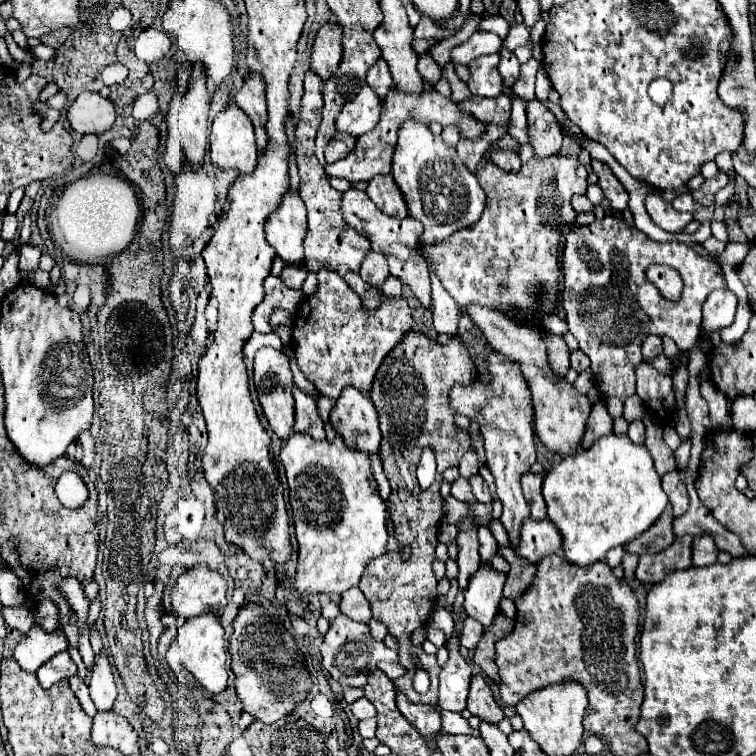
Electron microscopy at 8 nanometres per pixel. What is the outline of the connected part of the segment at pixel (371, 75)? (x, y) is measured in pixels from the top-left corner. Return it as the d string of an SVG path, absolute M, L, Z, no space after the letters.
M380 57L368 71L368 85L380 95L380 99L384 99L384 95L388 93L392 79L390 79L390 71L386 67L386 61Z

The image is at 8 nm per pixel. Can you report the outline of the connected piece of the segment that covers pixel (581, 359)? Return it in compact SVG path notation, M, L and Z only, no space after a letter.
M576 349L576 351L570 353L570 367L574 367L578 373L584 371L584 369L588 369L588 365L590 365L590 361L588 361L588 357L580 349Z

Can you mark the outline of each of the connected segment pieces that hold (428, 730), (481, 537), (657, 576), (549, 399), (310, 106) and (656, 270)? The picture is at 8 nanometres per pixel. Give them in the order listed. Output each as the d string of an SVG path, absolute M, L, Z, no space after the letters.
M396 693L396 705L398 711L424 735L424 737L434 737L440 731L440 709L436 705L422 705L422 703L412 703L404 697L404 693Z
M488 525L478 527L478 541L480 541L480 559L490 561L498 553L498 543Z
M676 537L676 541L666 551L656 555L642 555L636 569L636 577L642 583L660 583L666 573L688 569L692 565L690 549L692 537Z
M470 305L464 309L472 323L480 327L480 331L486 335L488 343L494 347L494 351L508 355L512 361L516 361L524 373L524 379L532 393L532 407L534 407L534 427L538 439L544 443L546 449L562 453L562 455L574 455L578 451L580 439L584 435L584 425L590 415L590 399L576 391L574 385L570 385L564 377L554 375L548 353L546 353L546 333L538 331L528 325L518 325L504 315L496 313L494 309Z
M308 71L304 77L304 97L302 97L302 111L300 111L300 123L296 125L296 165L300 173L300 197L306 205L308 211L308 235L306 235L306 249L304 249L304 265L308 271L318 273L320 269L330 269L336 271L362 299L364 311L372 311L380 307L382 297L380 291L374 289L372 285L366 285L360 277L360 263L362 259L370 253L370 239L366 235L358 235L358 231L350 229L350 225L342 219L340 211L340 201L342 193L334 191L326 179L324 167L318 163L314 155L314 137L320 127L320 111L322 111L322 79L314 75L314 71Z
M650 265L648 271L646 271L646 277L650 279L650 283L654 283L658 287L658 291L664 295L664 299L670 299L670 301L680 299L682 277L678 277L678 271L674 271L672 267Z

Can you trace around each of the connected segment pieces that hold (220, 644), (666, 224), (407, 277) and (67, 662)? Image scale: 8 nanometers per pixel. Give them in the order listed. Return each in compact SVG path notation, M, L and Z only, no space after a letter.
M206 613L188 619L180 627L178 643L182 649L182 663L198 679L198 683L204 689L208 689L208 693L222 693L228 683L228 667L226 667L226 641L224 641L224 629L220 625L220 617L216 613Z
M654 191L650 195L650 199L646 199L646 209L648 209L652 221L664 231L680 233L692 221L690 213L678 213L678 211L674 211L674 207L670 207L670 203L662 201L658 191Z
M414 251L414 255L406 259L406 263L402 263L400 259L394 259L392 255L388 255L386 259L390 265L390 275L406 283L412 289L412 293L418 297L418 301L428 309L432 299L430 299L430 277L428 277L426 259L418 251Z
M54 656L48 659L38 671L38 681L44 689L52 687L56 681L62 679L70 679L72 675L76 675L76 663L70 659L70 656Z

